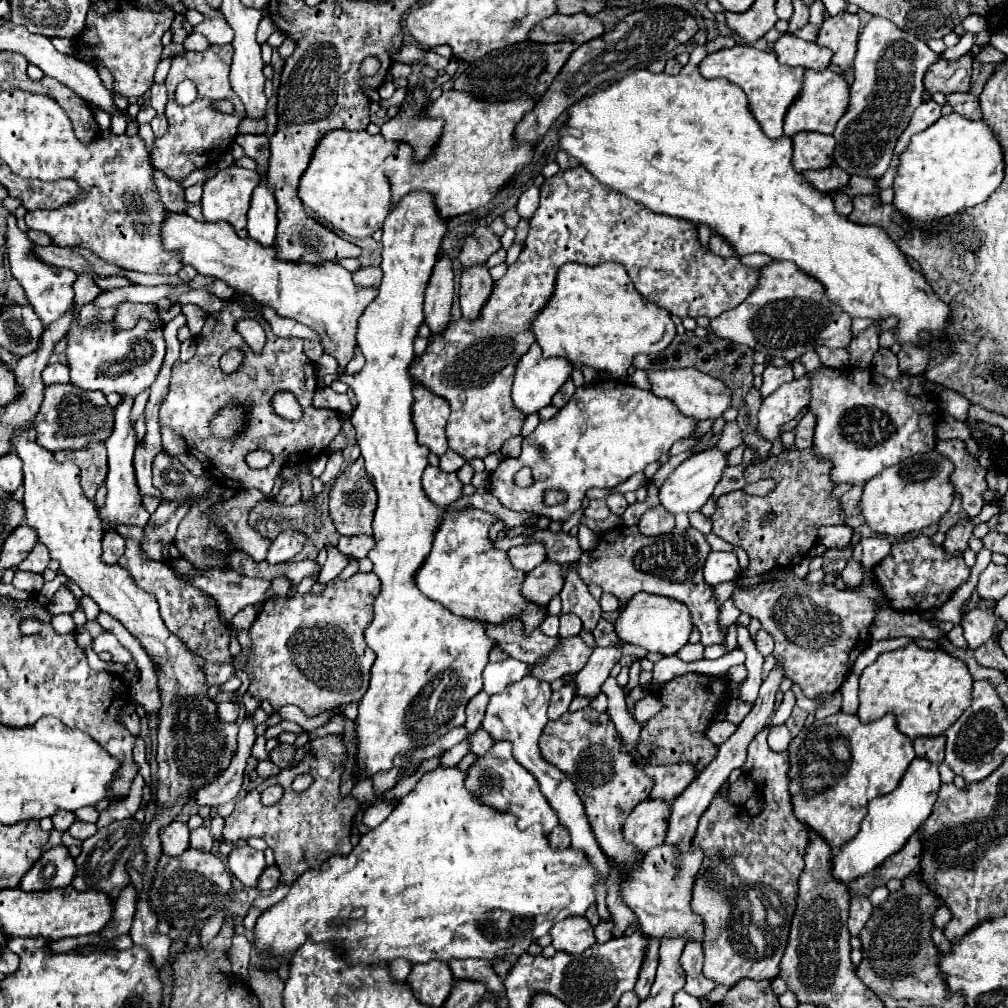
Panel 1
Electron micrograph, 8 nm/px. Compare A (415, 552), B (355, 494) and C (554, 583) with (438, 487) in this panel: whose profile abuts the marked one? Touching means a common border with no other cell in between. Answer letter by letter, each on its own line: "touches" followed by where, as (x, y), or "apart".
A: touches (425, 493)
B: apart
C: apart

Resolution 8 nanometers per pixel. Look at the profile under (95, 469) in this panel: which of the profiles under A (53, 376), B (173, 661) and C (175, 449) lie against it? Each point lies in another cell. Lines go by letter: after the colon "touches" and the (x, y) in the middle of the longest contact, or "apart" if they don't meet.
A: apart
B: touches (80, 474)
C: apart

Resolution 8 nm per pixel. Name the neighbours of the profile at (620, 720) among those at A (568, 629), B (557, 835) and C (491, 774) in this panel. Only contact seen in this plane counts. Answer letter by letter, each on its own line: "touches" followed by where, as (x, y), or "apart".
A: apart
B: apart
C: apart

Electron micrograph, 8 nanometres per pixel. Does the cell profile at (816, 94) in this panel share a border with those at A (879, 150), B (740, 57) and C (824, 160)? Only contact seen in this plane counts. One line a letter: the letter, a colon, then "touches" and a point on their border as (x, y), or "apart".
A: touches (844, 112)
B: touches (792, 102)
C: touches (812, 131)

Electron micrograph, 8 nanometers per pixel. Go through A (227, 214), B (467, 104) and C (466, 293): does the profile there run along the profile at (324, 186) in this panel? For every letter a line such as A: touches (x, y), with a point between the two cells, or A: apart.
A: apart
B: touches (386, 176)
C: apart

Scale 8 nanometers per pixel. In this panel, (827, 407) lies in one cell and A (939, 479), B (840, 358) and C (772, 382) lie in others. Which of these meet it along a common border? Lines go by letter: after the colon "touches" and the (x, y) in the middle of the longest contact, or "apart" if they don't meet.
A: touches (898, 464)
B: touches (837, 368)
C: apart

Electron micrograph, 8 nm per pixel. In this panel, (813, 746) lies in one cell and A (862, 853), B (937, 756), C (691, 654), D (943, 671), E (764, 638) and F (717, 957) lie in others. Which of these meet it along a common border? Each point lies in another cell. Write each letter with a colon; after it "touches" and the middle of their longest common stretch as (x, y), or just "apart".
A: touches (870, 802)
B: touches (913, 748)
C: apart
D: touches (880, 718)
E: apart
F: touches (789, 795)

